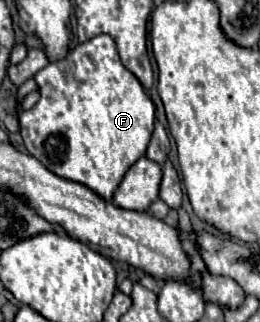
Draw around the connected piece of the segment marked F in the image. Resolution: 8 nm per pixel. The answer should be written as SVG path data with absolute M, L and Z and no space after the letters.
M98 34L84 44L78 44L64 60L48 64L34 76L40 100L32 110L20 116L20 134L28 154L38 158L50 172L80 182L110 200L126 170L146 154L156 118L156 106L146 94L140 80L120 62L116 42L108 34Z

